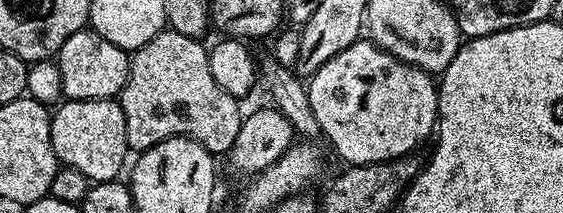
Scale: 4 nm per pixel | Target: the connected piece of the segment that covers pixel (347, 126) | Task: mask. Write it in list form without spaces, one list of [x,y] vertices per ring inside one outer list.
[[[359,39],[355,43],[351,43],[351,47],[347,47],[343,51],[339,51],[331,59],[327,59],[327,63],[323,63],[323,67],[319,67],[313,72],[313,76],[308,78],[307,90],[309,92],[311,109],[315,113],[315,118],[318,119],[319,127],[321,128],[322,138],[342,157],[343,160],[349,161],[350,166],[355,165],[381,165],[384,161],[397,161],[400,157],[410,156],[414,152],[413,148],[416,145],[421,145],[425,140],[432,138],[435,133],[437,124],[437,85],[434,78],[429,73],[419,69],[407,62],[400,61],[395,55],[389,54],[377,44],[374,44],[369,39]]]

